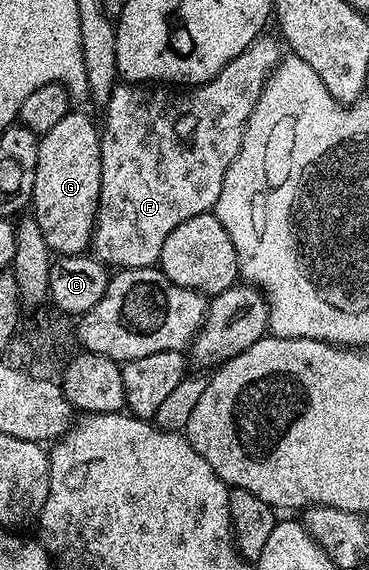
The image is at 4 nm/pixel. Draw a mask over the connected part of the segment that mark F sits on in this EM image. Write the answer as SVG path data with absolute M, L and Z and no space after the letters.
M262 35L253 40L243 52L235 55L219 75L215 75L210 81L205 82L188 90L189 93L184 97L184 92L174 91L169 87L146 87L141 83L119 83L111 91L109 102L103 106L105 113L105 125L100 126L101 134L101 190L99 191L99 208L97 208L97 221L93 224L93 239L91 242L92 256L98 261L105 262L106 266L116 267L117 269L148 269L156 266L161 259L163 251L163 242L166 241L167 235L179 227L186 219L193 219L200 213L208 213L212 210L214 203L219 199L219 191L223 191L223 179L227 179L227 167L235 163L235 155L239 155L243 135L245 134L245 124L249 121L251 111L263 91L263 87L274 76L278 65L282 64L281 49L283 45L276 36Z

